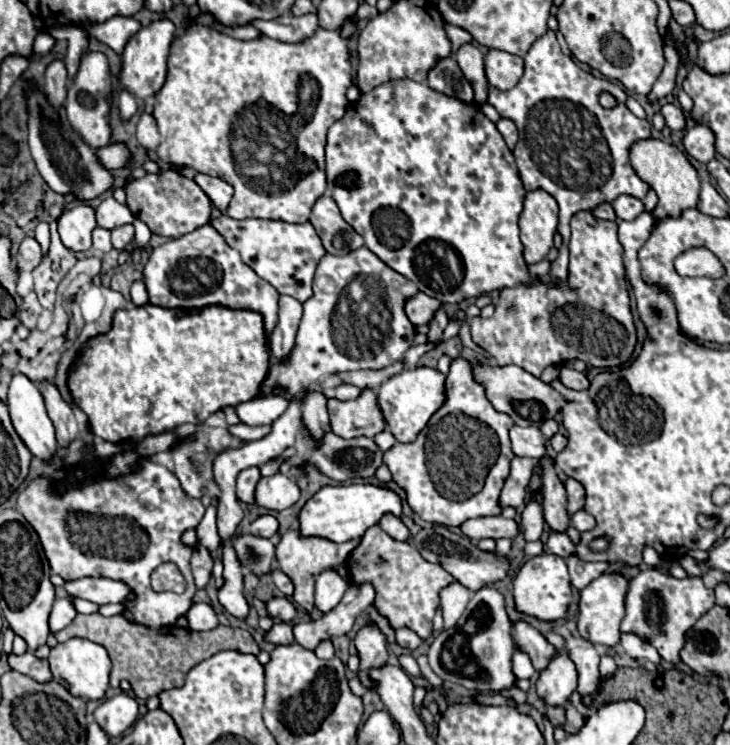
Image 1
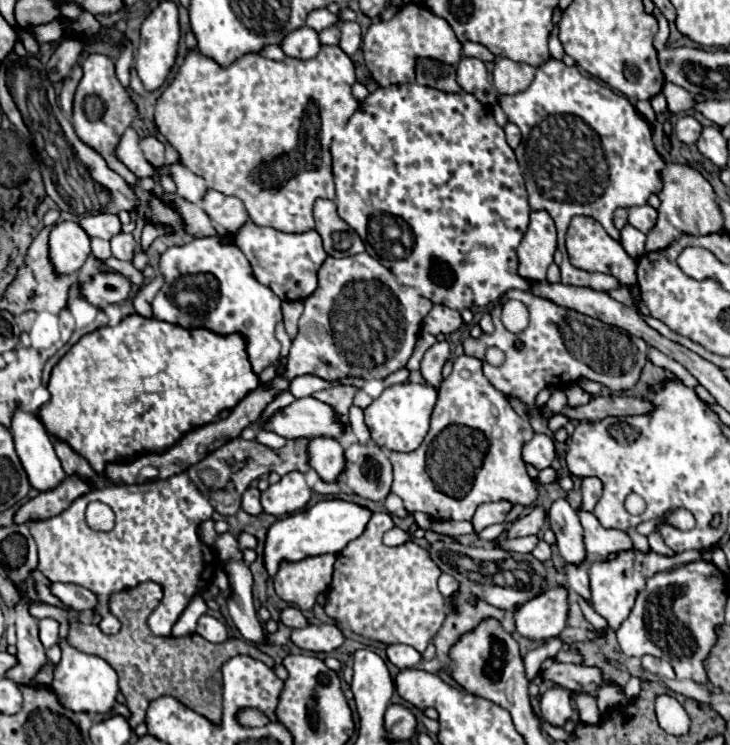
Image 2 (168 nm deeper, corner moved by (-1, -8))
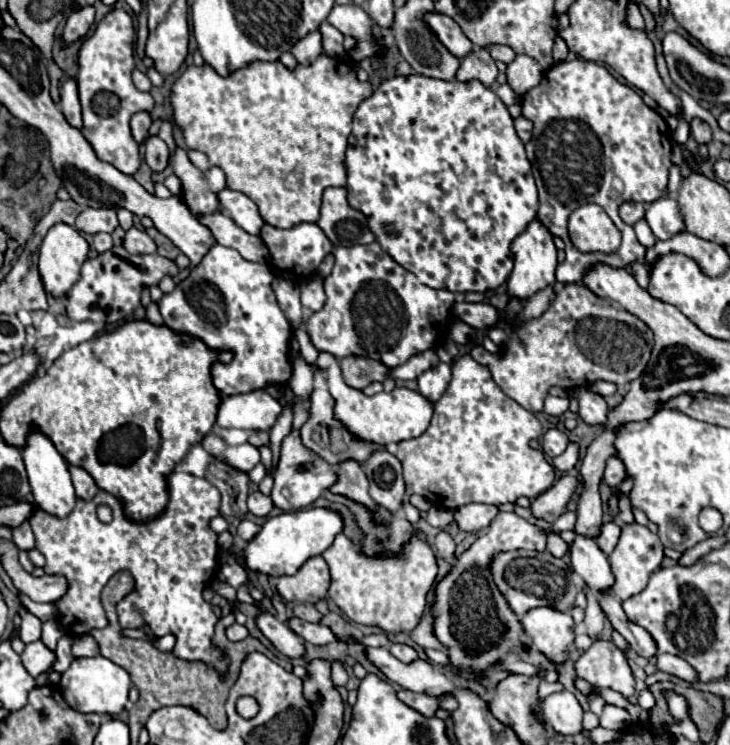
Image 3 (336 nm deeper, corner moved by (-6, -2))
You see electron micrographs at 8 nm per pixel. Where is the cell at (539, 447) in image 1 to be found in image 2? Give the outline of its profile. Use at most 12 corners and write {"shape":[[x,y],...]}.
{"shape":[[536,433],[522,447],[522,461],[538,471],[554,461],[554,439]]}

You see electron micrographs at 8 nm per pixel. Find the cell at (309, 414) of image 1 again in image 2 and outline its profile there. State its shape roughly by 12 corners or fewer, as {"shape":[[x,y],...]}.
{"shape":[[312,437],[308,463],[324,481],[344,469],[344,449],[336,439]]}

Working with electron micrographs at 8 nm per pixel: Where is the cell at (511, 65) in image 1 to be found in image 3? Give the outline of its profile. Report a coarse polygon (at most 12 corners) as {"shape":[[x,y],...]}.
{"shape":[[527,55],[507,65],[507,83],[517,95],[537,87],[543,67]]}

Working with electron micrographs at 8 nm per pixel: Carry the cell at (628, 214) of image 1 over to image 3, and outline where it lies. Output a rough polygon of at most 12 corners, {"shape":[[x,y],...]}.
{"shape":[[675,197],[647,205],[645,219],[657,239],[685,231]]}

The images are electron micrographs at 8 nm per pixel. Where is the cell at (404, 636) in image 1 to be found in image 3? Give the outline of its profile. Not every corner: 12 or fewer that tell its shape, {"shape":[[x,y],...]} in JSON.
{"shape":[[393,643],[389,647],[399,661],[411,663],[417,651],[409,645]]}

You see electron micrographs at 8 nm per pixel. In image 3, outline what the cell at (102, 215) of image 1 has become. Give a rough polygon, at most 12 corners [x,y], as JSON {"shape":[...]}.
{"shape":[[115,209],[79,213],[81,233],[113,233],[119,225]]}

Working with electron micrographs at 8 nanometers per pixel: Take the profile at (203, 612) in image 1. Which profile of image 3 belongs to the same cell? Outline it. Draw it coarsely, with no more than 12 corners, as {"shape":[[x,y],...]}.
{"shape":[[233,623],[227,627],[231,641],[243,641],[249,631],[245,625]]}

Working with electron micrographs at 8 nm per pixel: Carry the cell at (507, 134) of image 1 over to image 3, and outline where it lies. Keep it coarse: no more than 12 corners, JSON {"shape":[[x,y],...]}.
{"shape":[[525,117],[515,119],[517,135],[523,143],[531,139],[533,123]]}

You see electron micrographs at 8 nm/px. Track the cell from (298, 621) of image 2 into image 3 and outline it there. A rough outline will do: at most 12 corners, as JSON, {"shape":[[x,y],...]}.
{"shape":[[295,605],[293,615],[319,623],[323,615],[313,605]]}

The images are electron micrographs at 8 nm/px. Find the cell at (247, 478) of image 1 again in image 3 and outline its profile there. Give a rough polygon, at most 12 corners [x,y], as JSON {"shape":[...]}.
{"shape":[[255,491],[247,499],[247,507],[257,517],[267,517],[273,501]]}

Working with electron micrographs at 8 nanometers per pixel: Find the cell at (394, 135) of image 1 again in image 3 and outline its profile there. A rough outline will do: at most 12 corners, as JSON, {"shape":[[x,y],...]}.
{"shape":[[393,77],[349,205],[433,289],[489,291],[537,217],[479,81]]}

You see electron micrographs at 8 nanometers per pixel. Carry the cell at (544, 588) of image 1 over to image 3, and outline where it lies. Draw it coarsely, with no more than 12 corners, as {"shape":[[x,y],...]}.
{"shape":[[551,607],[521,623],[537,651],[561,665],[575,641],[569,613]]}

